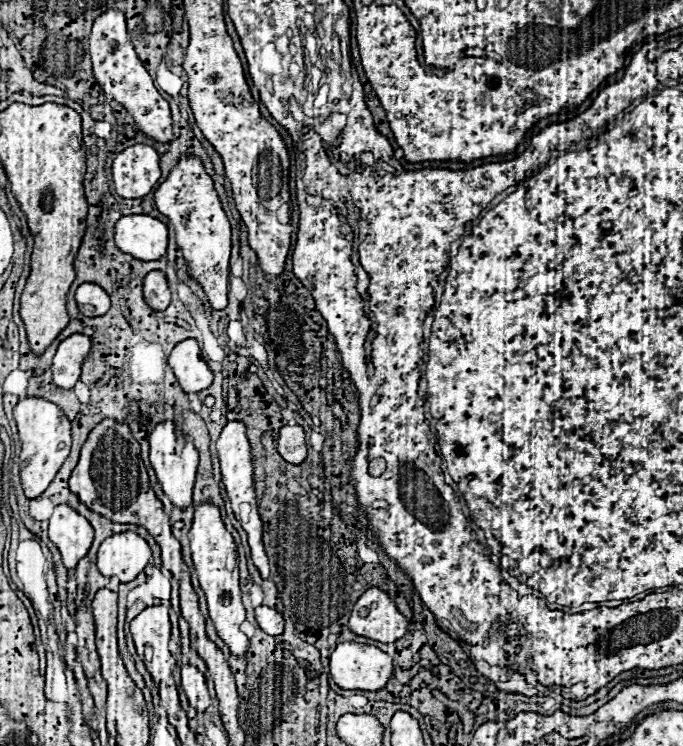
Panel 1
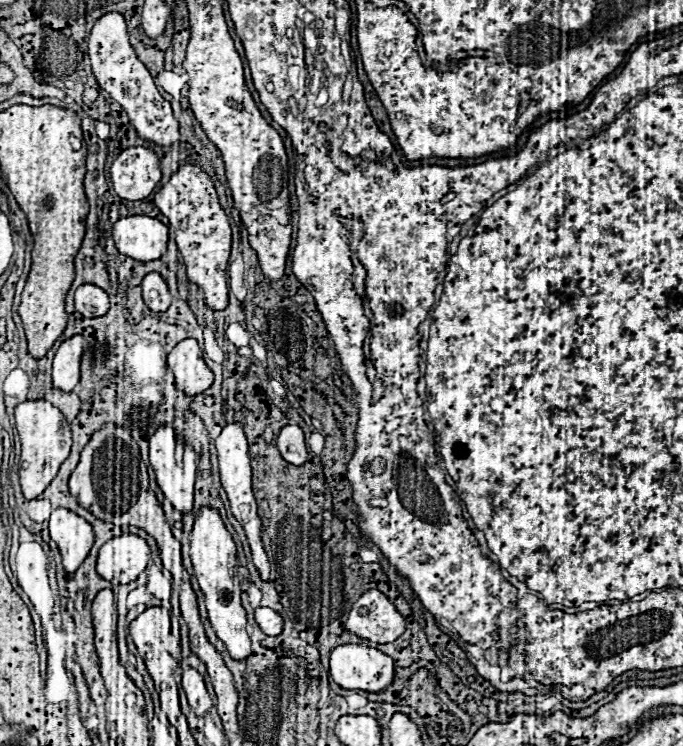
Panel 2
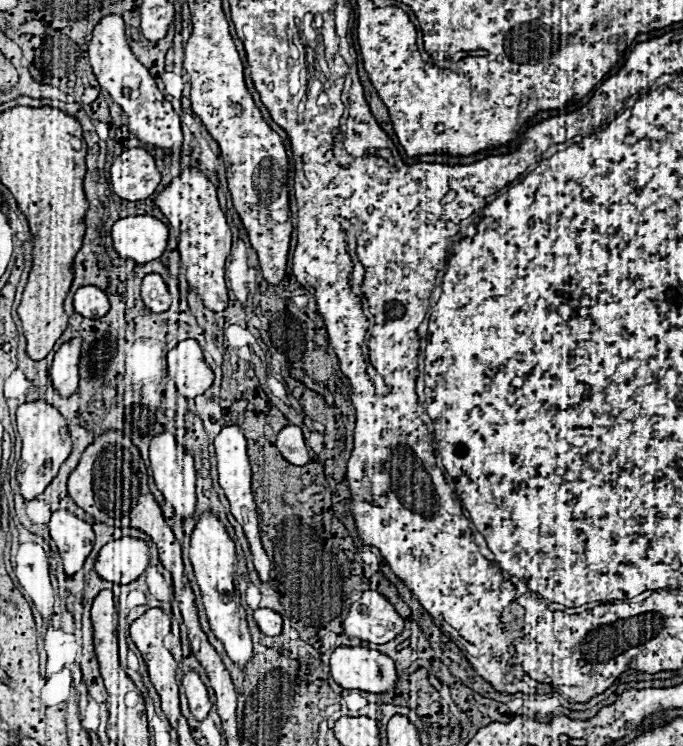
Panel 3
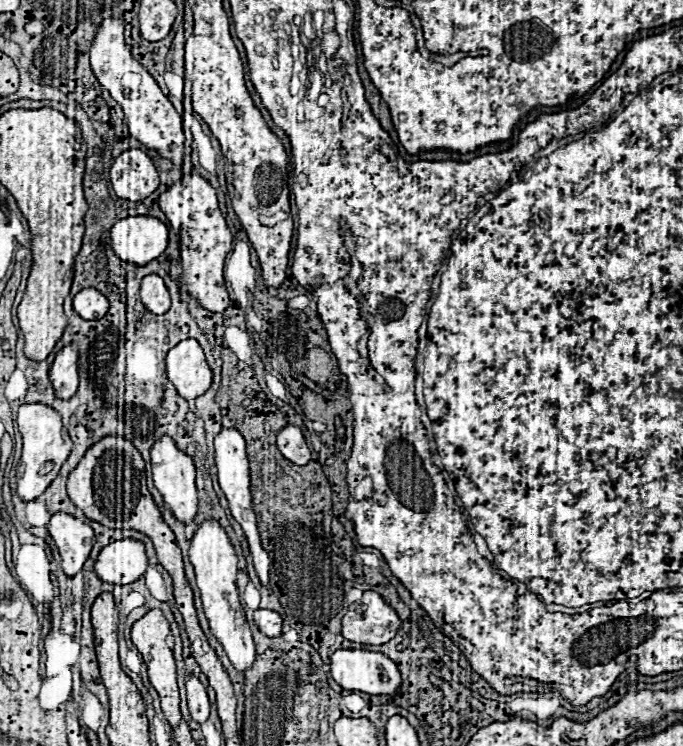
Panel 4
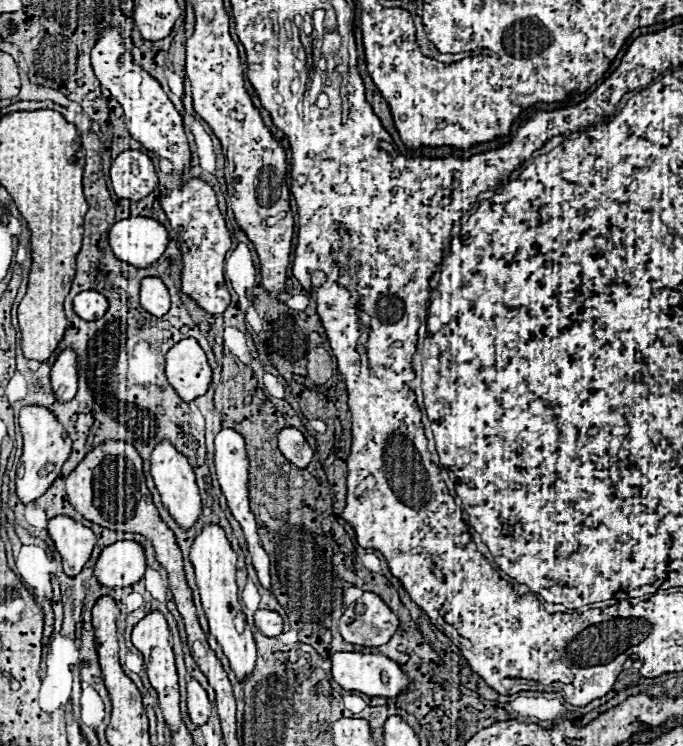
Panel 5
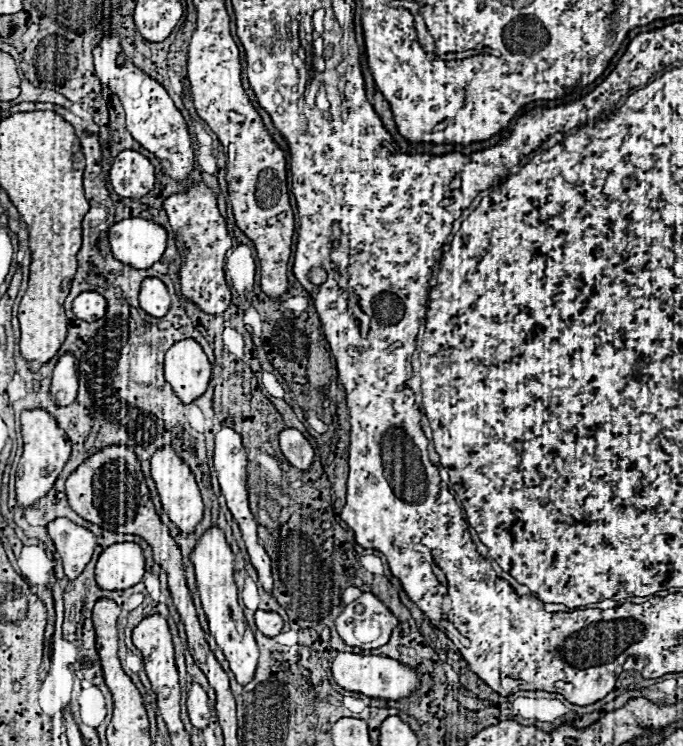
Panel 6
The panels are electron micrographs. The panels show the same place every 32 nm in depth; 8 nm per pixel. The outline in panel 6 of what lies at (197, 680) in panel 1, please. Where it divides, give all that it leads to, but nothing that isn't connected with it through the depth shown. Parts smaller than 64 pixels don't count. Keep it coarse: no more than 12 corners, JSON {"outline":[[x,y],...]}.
{"outline":[[196,682],[188,686],[188,716],[202,730],[210,718],[208,696]]}

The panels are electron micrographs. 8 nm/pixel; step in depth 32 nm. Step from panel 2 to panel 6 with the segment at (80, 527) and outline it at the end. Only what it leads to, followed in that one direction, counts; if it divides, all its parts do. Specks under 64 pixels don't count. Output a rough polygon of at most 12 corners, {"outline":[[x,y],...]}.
{"outline":[[68,518],[52,520],[48,534],[74,580],[90,562],[96,536]]}

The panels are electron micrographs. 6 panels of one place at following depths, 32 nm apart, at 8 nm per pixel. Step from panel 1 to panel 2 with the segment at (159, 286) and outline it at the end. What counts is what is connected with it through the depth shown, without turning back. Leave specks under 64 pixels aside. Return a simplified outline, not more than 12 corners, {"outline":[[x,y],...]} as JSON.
{"outline":[[160,272],[142,280],[142,296],[150,310],[164,312],[170,292]]}

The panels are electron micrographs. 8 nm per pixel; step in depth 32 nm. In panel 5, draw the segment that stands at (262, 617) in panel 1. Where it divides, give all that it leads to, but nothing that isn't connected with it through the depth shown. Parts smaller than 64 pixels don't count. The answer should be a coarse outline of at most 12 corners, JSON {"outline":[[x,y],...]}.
{"outline":[[256,610],[254,622],[264,636],[282,634],[282,618],[272,610]]}

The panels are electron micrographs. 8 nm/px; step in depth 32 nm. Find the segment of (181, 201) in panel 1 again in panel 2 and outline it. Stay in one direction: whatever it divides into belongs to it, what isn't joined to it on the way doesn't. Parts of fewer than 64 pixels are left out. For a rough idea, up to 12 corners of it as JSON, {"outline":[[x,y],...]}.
{"outline":[[186,162],[154,194],[188,280],[228,306],[230,224],[212,180]]}

